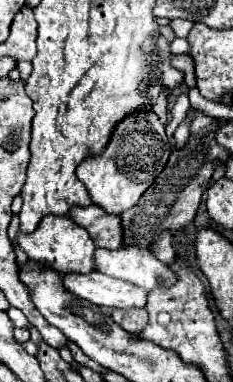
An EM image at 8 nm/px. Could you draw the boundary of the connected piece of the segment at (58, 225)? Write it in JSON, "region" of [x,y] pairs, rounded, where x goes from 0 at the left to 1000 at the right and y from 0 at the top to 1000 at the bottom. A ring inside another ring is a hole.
{"region":[[[197,565],[197,576],[180,576],[163,602],[137,607],[129,618],[103,618],[94,607],[77,607],[77,639],[120,665],[129,681],[180,686],[258,717],[300,717],[300,712],[378,717],[412,707],[412,691],[403,691],[412,639],[378,618],[378,607],[335,586],[318,586],[292,565]]]}

